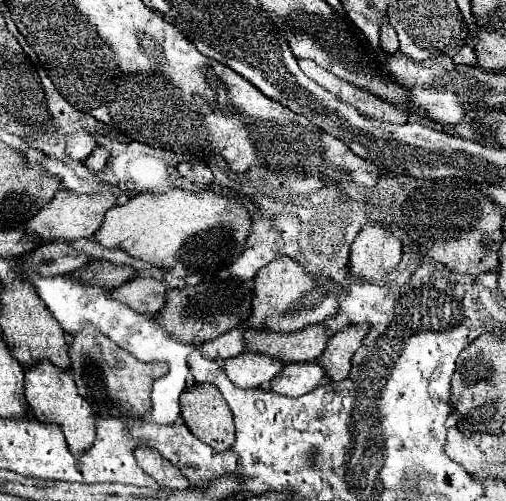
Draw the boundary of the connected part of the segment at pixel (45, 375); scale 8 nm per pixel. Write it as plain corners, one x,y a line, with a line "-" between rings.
47,361
33,365
29,371
25,371
25,397
37,421
53,423
63,431
67,447
75,459
79,459
81,455
85,455
85,451
89,451
95,439
95,413
91,405
77,393
71,373
61,369
57,371
57,367

